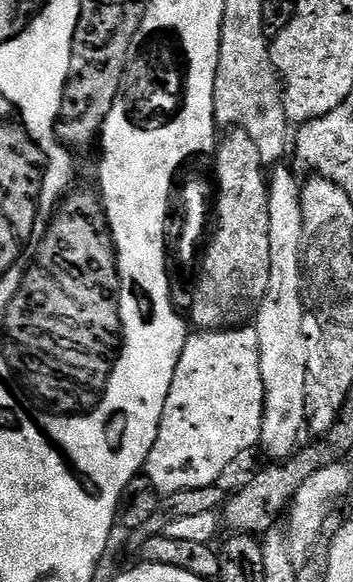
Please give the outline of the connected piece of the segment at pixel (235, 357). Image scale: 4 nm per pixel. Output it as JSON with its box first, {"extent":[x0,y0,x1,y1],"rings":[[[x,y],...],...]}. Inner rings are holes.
{"extent":[144,324,262,495],"rings":[[[247,324],[232,330],[204,330],[194,332],[187,337],[184,352],[180,352],[180,360],[176,364],[176,372],[172,376],[172,388],[168,388],[168,400],[164,400],[164,416],[160,420],[160,428],[156,432],[156,444],[152,444],[152,452],[148,452],[148,460],[144,467],[145,477],[152,480],[159,495],[175,494],[188,488],[208,488],[220,480],[221,473],[232,460],[241,453],[251,452],[262,441],[262,377],[260,376],[260,344],[258,332],[253,325]]]}

